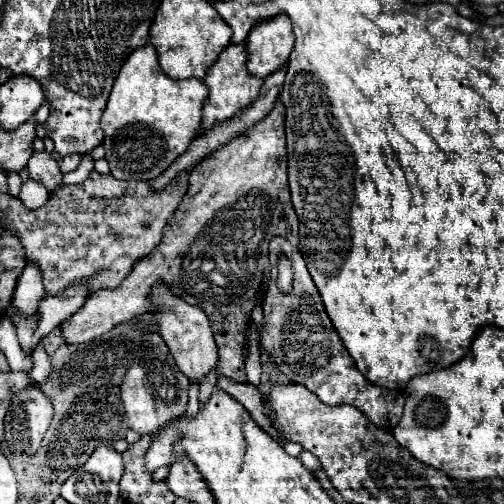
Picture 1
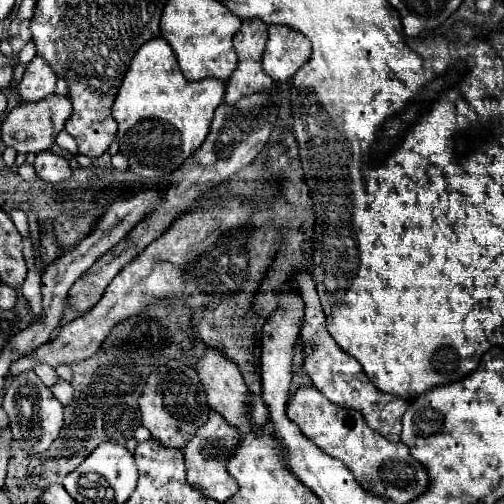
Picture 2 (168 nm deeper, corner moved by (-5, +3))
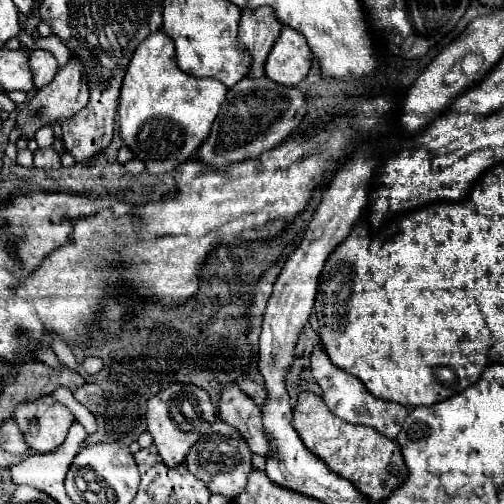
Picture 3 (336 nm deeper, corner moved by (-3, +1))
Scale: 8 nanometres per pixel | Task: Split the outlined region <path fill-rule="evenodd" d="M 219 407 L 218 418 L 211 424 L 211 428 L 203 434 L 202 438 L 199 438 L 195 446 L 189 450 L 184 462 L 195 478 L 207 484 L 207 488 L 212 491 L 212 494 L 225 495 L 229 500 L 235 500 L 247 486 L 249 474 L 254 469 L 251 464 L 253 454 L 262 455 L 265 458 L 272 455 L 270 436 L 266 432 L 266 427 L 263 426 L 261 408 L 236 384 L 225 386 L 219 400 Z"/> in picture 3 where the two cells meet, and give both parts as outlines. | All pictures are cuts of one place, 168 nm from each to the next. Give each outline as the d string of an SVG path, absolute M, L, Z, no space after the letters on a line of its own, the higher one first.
M236 384L225 386L219 400L218 419L240 431L252 453L270 457L270 436L263 426L261 408Z
M217 418L211 428L189 450L184 462L195 478L207 484L212 494L225 495L229 500L235 500L247 486L249 474L254 469L251 464L253 454L240 431Z

